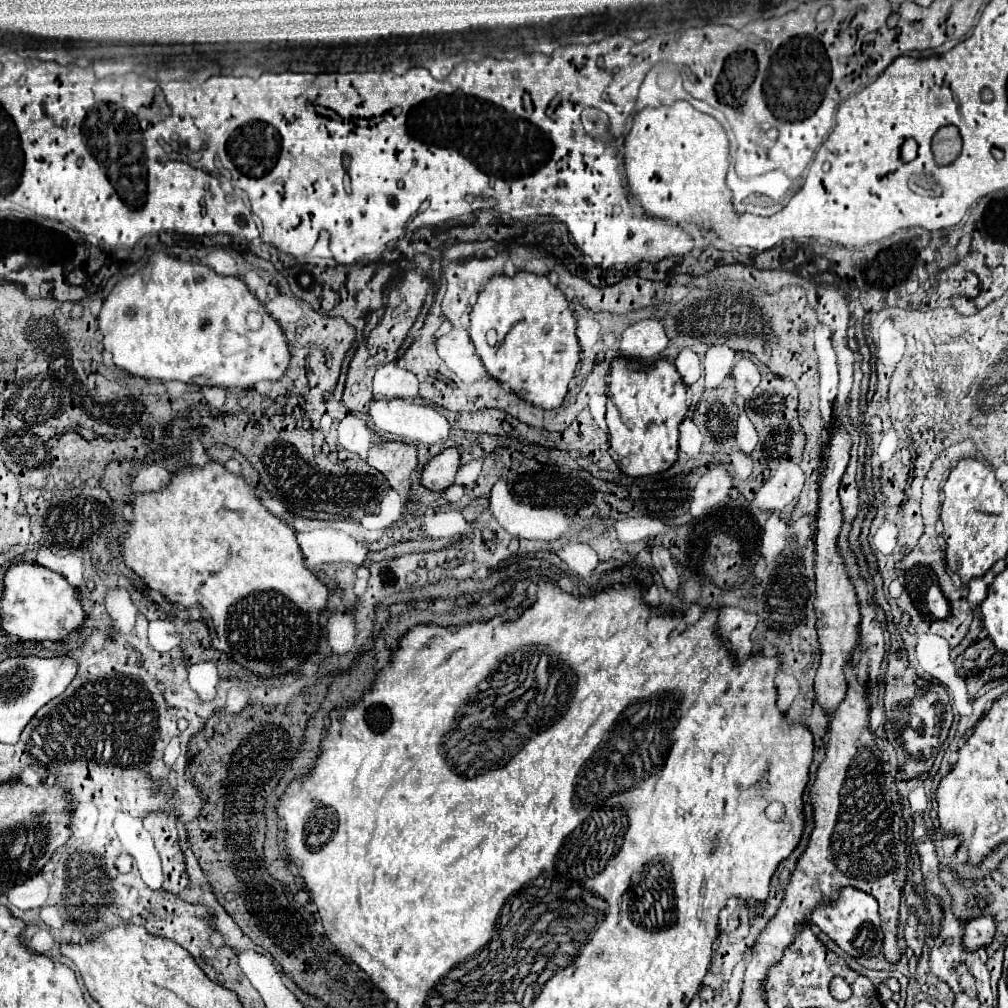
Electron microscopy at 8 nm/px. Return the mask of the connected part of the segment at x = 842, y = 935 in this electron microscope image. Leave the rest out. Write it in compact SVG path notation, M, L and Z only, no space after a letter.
M841 889L835 901L825 901L817 909L813 909L811 923L815 923L823 933L827 933L851 957L875 957L883 947L877 901L869 893L863 893L859 889Z

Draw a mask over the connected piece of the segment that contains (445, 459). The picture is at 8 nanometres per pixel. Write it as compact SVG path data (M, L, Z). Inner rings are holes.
M449 447L425 465L421 483L431 491L443 493L447 487L455 485L455 475L459 467L461 467L461 455L455 447Z

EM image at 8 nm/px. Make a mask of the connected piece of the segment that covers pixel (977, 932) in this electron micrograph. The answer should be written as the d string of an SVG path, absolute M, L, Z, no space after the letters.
M977 917L965 925L965 935L963 935L963 949L965 951L979 951L989 947L995 935L995 921L991 917Z

